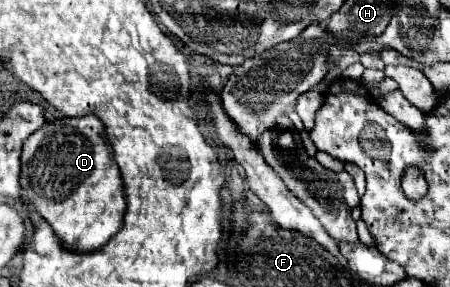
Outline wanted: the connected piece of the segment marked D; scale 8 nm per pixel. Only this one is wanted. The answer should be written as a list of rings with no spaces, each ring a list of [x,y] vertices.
[[[94,114],[46,122],[26,138],[20,164],[26,200],[52,226],[64,250],[96,252],[122,228],[126,212],[122,178],[104,140],[104,126]]]

